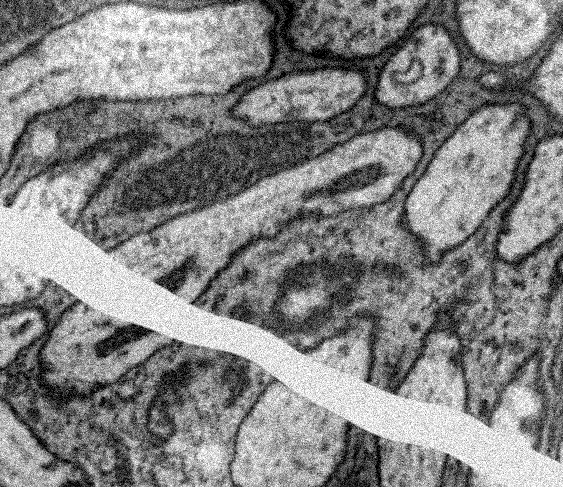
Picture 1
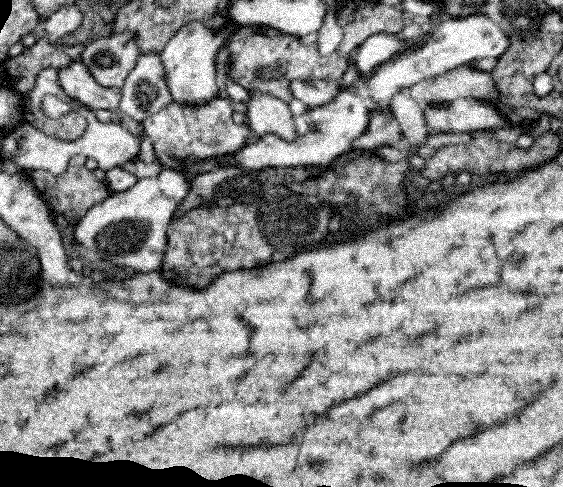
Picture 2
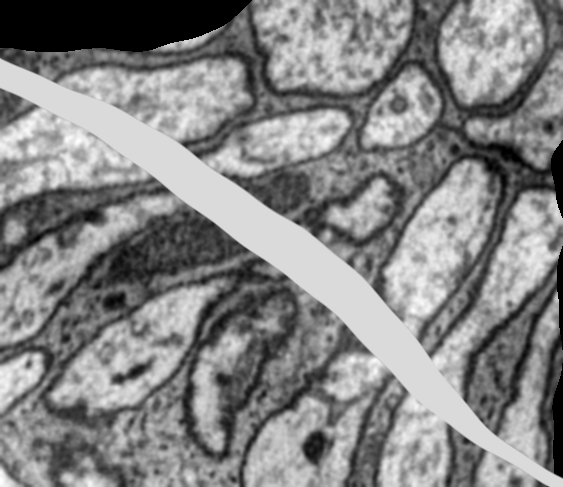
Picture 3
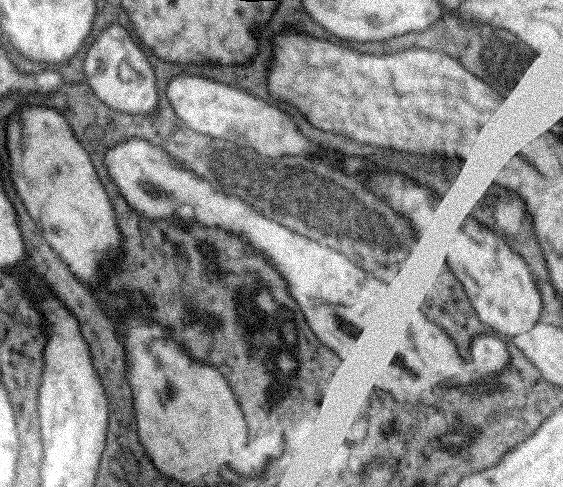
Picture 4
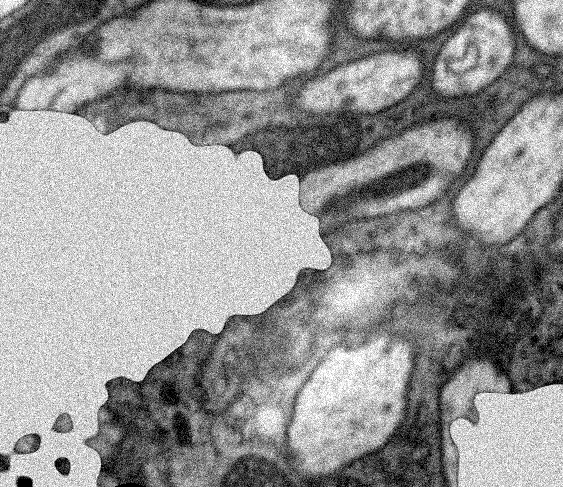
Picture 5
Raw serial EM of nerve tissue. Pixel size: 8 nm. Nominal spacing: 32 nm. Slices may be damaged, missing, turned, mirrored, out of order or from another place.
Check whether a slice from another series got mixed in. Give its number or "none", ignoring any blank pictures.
2

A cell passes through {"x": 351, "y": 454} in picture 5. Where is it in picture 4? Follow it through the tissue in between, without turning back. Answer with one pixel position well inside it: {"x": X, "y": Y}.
{"x": 187, "y": 418}

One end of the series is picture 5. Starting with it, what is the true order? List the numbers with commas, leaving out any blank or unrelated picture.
5, 1, 4, 3

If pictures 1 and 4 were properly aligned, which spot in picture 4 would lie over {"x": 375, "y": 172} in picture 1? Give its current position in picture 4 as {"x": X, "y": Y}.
{"x": 142, "y": 183}

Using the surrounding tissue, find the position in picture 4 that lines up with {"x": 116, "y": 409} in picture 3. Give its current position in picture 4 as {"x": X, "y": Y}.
{"x": 396, "y": 387}

